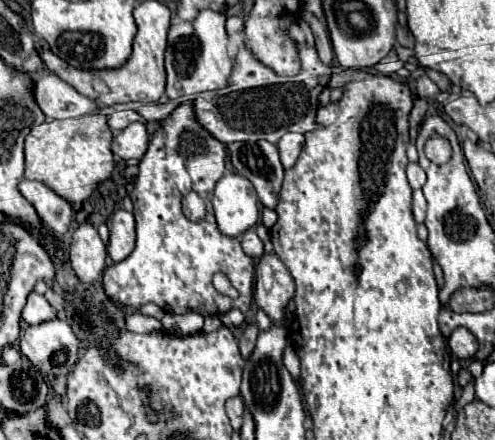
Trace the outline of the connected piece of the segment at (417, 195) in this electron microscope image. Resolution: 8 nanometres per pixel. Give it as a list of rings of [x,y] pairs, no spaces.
[[[413,190],[413,218],[417,224],[421,224],[425,220],[425,210],[427,210],[427,202],[421,190]]]

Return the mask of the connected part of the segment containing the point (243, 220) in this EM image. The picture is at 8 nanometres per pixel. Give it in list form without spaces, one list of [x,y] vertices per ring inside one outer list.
[[[225,174],[213,196],[213,210],[217,226],[223,234],[235,238],[259,222],[257,192],[253,184],[239,174]]]

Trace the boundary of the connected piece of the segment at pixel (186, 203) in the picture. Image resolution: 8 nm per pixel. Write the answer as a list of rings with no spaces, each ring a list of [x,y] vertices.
[[[189,192],[189,194],[181,200],[181,204],[183,204],[183,214],[185,214],[191,222],[203,220],[203,216],[205,216],[205,204],[203,204],[203,200],[199,198],[197,192]]]

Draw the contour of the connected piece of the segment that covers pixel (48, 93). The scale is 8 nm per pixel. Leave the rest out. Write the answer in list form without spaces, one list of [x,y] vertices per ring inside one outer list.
[[[51,72],[35,78],[35,100],[47,118],[57,120],[77,118],[99,110],[95,100],[79,94],[75,88]]]

